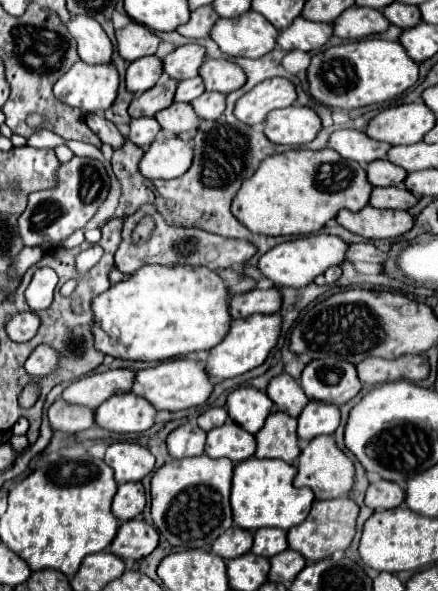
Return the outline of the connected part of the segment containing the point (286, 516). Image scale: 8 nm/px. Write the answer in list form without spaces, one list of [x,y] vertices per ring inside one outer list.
[[[248,458],[234,466],[230,502],[234,524],[244,530],[258,530],[262,526],[274,526],[288,530],[306,520],[314,492],[310,488],[296,488],[292,484],[296,468],[284,460],[258,460]]]

